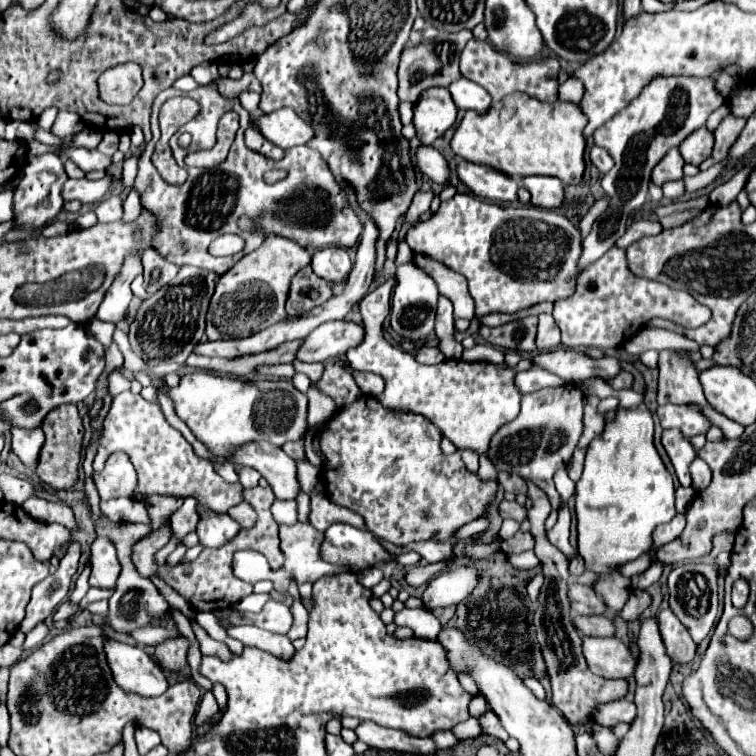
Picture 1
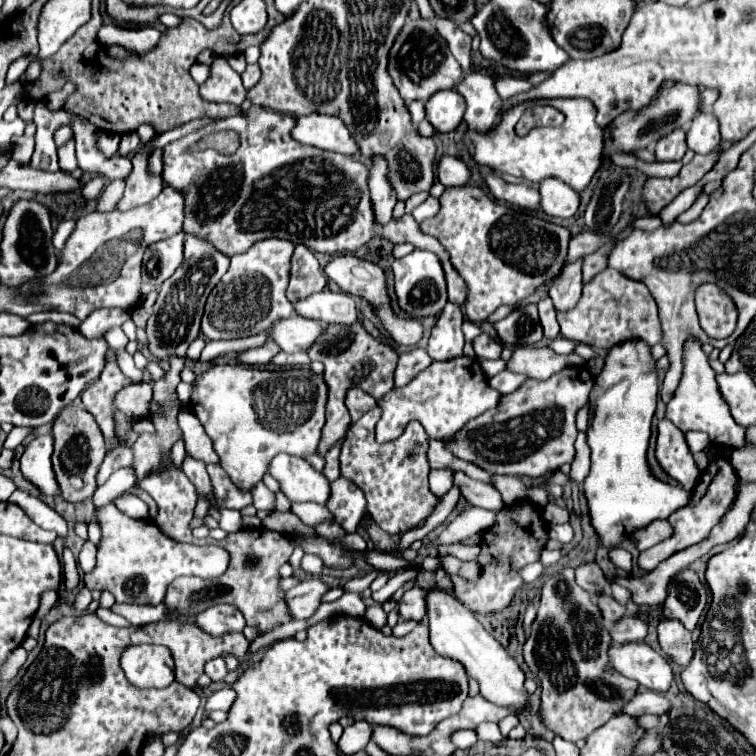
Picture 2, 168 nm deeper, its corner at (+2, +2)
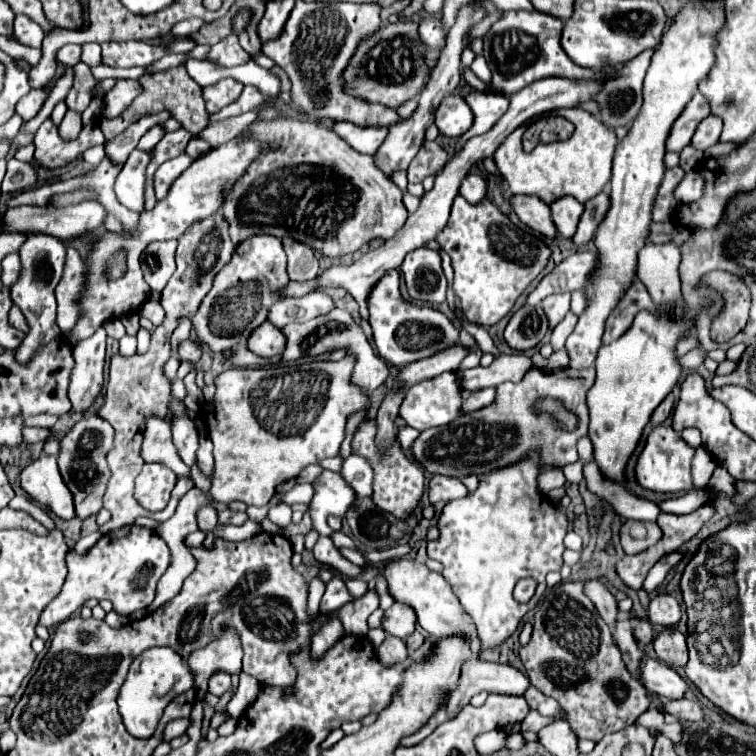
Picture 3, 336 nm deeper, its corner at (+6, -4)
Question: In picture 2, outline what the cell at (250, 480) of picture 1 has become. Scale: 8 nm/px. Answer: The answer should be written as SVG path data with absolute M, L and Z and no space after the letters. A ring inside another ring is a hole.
M260 482L256 488L252 488L252 498L254 498L252 504L254 504L258 510L268 510L268 512L276 510L276 508L274 508L274 502L276 502L274 492L270 492L262 482Z

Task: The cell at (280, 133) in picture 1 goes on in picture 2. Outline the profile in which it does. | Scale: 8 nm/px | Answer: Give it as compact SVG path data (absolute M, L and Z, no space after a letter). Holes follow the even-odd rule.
M310 114L298 116L298 124L292 130L294 138L304 144L326 148L332 152L342 152L350 156L360 156L356 140L346 130L346 124L338 116Z

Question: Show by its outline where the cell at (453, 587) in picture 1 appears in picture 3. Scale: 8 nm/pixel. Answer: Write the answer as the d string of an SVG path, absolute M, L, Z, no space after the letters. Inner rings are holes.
M394 602L386 610L384 620L382 620L382 628L388 634L398 636L398 638L406 638L408 634L412 634L414 626L416 626L416 614L414 610L410 610L408 604L402 604L402 602Z

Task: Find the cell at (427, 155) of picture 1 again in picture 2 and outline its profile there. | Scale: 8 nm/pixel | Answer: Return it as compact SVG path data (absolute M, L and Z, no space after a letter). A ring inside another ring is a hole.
M442 156L440 158L440 164L438 164L438 180L444 184L444 186L466 186L468 180L470 180L470 168L454 158L454 156Z

